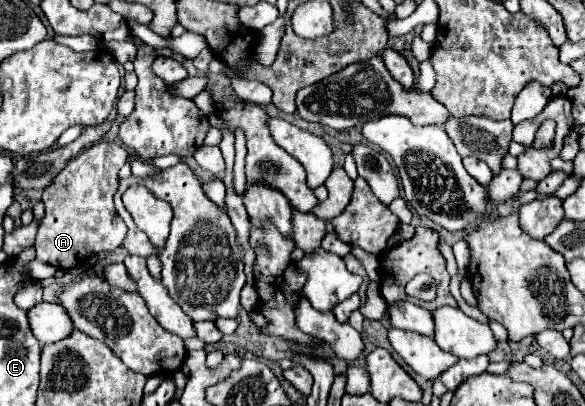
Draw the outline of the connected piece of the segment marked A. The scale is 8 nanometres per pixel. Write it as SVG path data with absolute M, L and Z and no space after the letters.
M98 142L66 164L42 194L46 214L38 222L38 260L52 264L58 270L72 270L82 266L92 254L122 246L126 224L114 210L112 194L118 188L118 170L126 164L126 158L128 152L118 144Z

